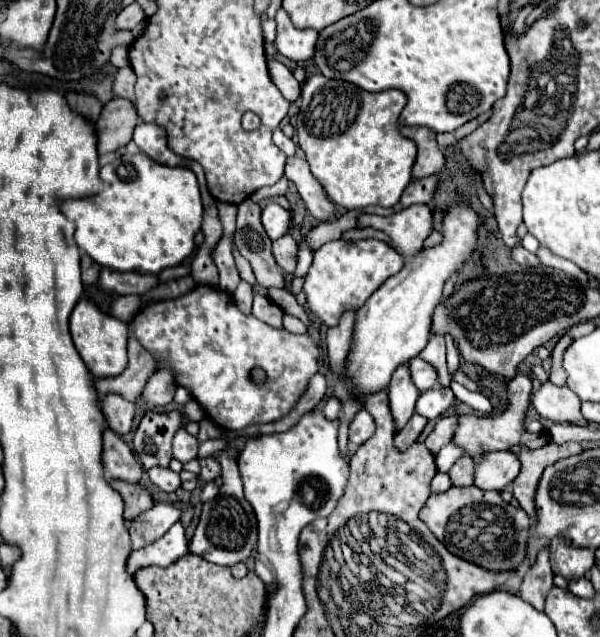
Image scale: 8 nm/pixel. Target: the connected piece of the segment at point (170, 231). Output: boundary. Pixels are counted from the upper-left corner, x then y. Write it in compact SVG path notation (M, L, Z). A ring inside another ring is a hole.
M139 152L103 165L99 175L101 181L111 181L104 183L103 192L61 205L63 215L77 225L75 241L79 249L91 259L115 271L157 275L161 269L183 263L193 253L195 233L203 223L203 203L197 177L189 167L159 165ZM107 187L111 187L108 197Z

